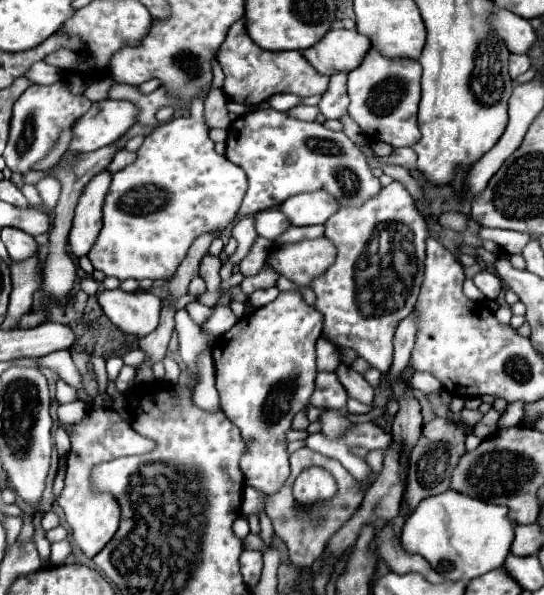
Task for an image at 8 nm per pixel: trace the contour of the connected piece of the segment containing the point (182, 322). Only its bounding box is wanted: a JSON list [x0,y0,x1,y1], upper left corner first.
[174,309,208,377]

